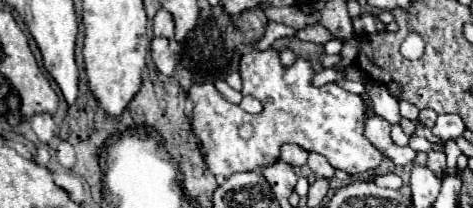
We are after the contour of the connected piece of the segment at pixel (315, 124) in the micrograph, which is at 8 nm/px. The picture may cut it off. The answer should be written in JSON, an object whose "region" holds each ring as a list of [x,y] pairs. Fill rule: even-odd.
{"region":[[[253,47],[249,53],[241,55],[239,73],[243,95],[251,95],[263,105],[263,111],[257,115],[245,113],[239,105],[229,103],[209,81],[199,81],[189,91],[193,101],[191,127],[199,143],[207,149],[205,159],[213,175],[229,177],[237,171],[269,167],[279,161],[279,151],[285,143],[295,143],[305,151],[327,157],[331,167],[343,169],[351,177],[365,175],[381,163],[383,155],[363,135],[363,99],[339,85],[315,87],[315,71],[309,59],[299,57],[291,67],[285,67],[273,47],[263,51]]]}

